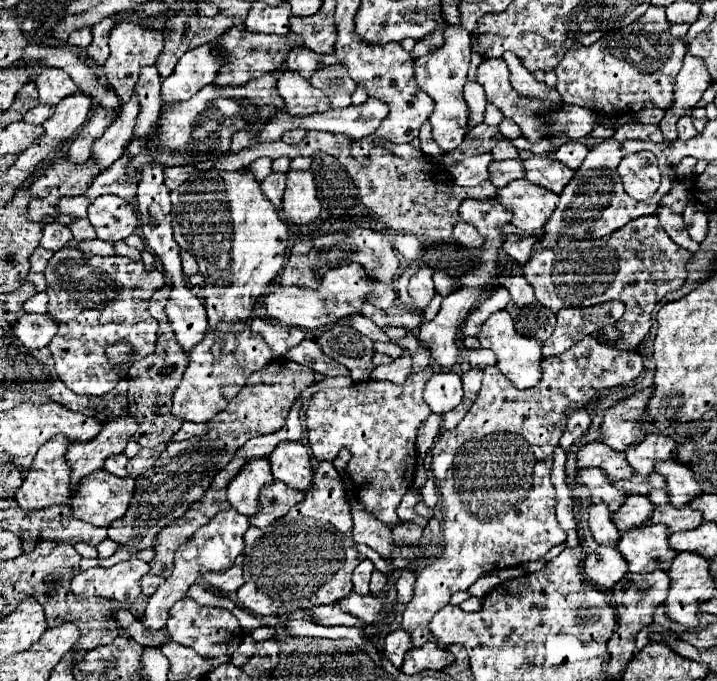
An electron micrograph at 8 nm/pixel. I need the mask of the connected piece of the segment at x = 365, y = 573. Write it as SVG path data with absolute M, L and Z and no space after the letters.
M362 560L356 570L354 570L354 576L352 576L352 582L354 582L354 592L358 594L370 594L368 592L368 584L370 584L370 576L374 572L374 566L370 560Z

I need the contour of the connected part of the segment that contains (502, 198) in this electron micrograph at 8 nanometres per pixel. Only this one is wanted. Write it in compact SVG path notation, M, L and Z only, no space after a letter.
M526 178L498 188L496 200L512 212L510 224L522 230L542 228L550 214L558 208L558 196L552 190L536 186Z

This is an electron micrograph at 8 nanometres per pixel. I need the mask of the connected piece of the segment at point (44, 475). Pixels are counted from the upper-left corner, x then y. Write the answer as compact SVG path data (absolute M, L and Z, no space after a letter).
M56 436L52 438L50 442L46 442L38 454L36 454L36 460L32 464L32 468L28 470L20 490L16 492L14 500L18 502L18 506L24 510L24 512L34 512L34 510L42 510L42 508L48 508L48 506L56 506L56 504L68 504L68 498L70 498L70 486L68 486L68 476L70 476L70 468L68 468L68 462L64 458L66 454L66 448L68 448L68 440L62 438L62 436Z

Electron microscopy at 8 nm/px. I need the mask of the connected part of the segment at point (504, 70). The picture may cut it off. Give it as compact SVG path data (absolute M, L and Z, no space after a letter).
M484 58L484 62L478 68L478 78L476 82L484 86L486 90L486 100L492 102L506 118L514 120L520 130L522 136L526 140L530 140L532 144L540 142L540 138L558 138L560 144L566 144L570 140L578 140L588 136L594 130L596 124L596 114L590 110L584 110L580 106L572 106L572 104L564 104L564 102L548 102L548 100L538 100L538 98L528 98L528 96L520 96L512 86L510 86L510 72L508 66L502 58Z

